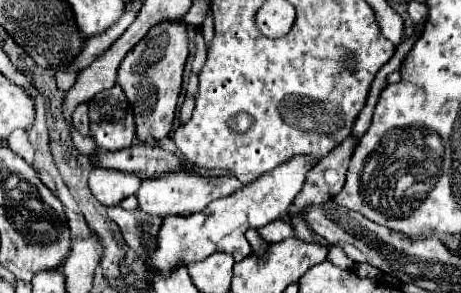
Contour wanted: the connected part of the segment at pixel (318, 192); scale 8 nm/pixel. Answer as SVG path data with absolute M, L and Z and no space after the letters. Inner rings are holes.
M348 136L348 140L344 140L344 144L336 146L328 156L324 156L316 164L316 168L312 168L312 174L308 174L308 180L306 180L300 196L296 196L296 200L292 202L292 208L290 208L290 224L296 232L296 238L300 238L304 242L316 242L318 236L314 234L312 228L308 228L308 222L302 218L302 212L306 206L324 204L340 192L340 188L344 186L348 162L350 162L350 156L352 156L356 144L358 144L358 140Z

